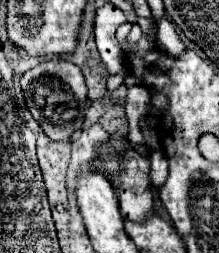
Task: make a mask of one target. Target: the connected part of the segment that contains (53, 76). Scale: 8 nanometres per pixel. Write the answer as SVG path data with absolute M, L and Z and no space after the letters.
M60 58L46 60L34 66L32 70L24 72L24 76L20 78L20 88L24 92L26 108L52 142L74 140L74 136L82 130L86 104L84 76L76 64Z

